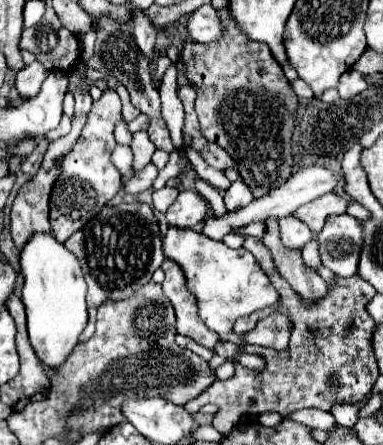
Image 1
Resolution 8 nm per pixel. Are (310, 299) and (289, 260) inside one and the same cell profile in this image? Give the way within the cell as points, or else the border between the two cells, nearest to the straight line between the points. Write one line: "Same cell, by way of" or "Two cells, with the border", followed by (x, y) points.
Same cell, by way of (300, 280)

